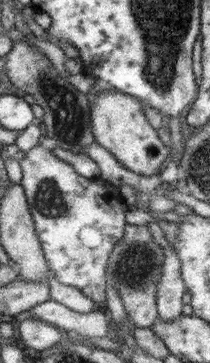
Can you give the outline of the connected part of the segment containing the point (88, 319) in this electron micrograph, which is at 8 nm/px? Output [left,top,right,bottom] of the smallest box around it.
[25,300,109,338]

